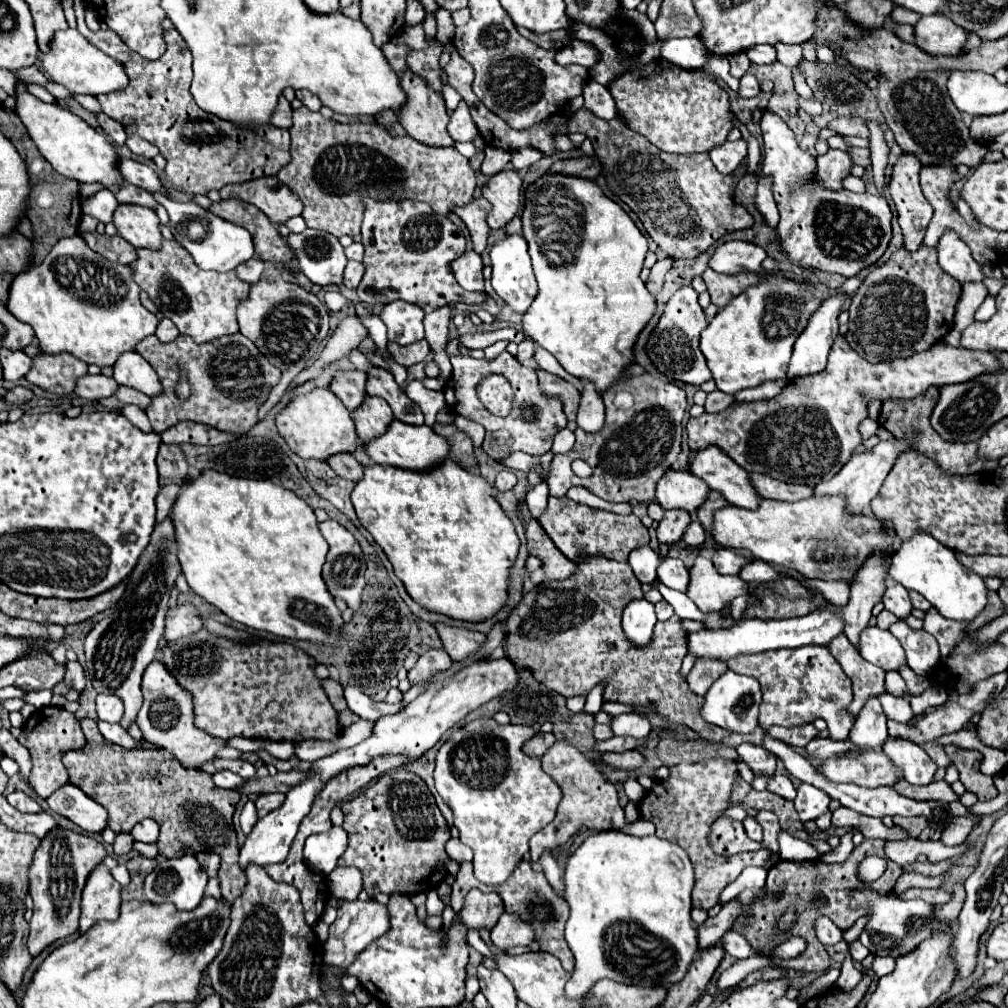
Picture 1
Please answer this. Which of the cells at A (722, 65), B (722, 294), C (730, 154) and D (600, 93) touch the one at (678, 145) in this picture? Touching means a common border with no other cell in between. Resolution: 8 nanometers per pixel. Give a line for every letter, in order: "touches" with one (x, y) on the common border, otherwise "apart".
A: touches (706, 75)
B: apart
C: touches (717, 144)
D: touches (614, 100)

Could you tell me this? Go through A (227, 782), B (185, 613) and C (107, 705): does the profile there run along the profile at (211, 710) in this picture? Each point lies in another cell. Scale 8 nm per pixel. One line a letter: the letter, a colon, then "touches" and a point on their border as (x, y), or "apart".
A: apart
B: touches (184, 636)
C: apart

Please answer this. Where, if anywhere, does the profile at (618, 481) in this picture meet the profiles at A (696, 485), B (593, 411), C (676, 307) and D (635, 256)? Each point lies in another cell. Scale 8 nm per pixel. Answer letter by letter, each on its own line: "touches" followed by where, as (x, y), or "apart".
A: touches (658, 481)
B: touches (590, 431)
C: touches (668, 376)
D: touches (612, 384)

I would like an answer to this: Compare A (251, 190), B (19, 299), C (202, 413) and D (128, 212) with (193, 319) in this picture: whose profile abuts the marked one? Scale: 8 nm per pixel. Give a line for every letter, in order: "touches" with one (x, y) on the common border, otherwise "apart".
A: apart
B: touches (132, 277)
C: touches (209, 340)
D: touches (151, 248)

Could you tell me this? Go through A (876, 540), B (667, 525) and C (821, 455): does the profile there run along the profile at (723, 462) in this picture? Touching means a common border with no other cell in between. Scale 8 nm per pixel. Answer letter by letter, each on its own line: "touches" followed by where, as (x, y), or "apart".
A: touches (744, 507)
B: apart
C: touches (724, 452)

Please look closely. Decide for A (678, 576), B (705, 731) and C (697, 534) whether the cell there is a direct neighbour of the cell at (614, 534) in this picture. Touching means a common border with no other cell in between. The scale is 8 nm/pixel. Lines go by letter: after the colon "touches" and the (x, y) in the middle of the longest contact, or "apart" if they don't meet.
A: apart
B: touches (602, 556)
C: apart

